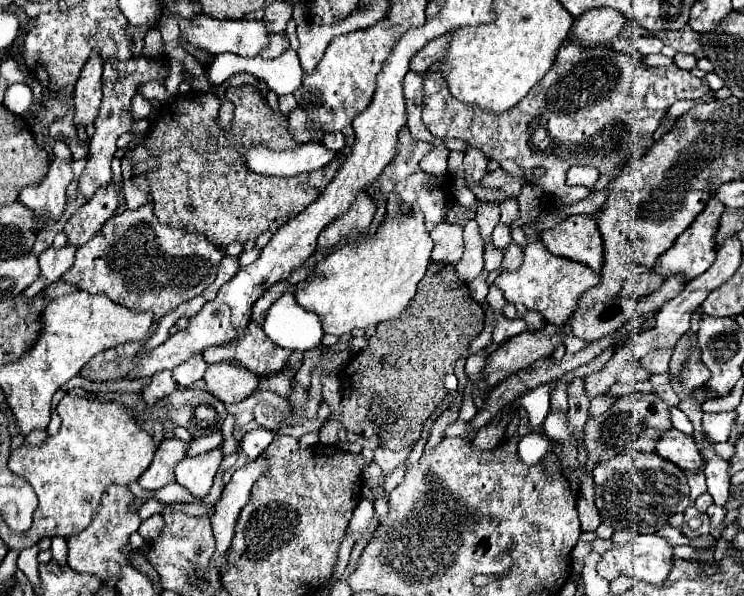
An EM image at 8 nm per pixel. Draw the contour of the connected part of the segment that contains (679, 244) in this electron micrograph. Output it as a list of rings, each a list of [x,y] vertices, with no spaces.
[[[711,193],[707,207],[695,217],[695,221],[691,223],[691,227],[687,227],[687,231],[683,231],[683,235],[679,235],[673,243],[673,247],[669,251],[665,251],[657,263],[655,269],[667,277],[671,273],[681,273],[689,279],[701,275],[703,271],[707,271],[711,267],[711,263],[715,261],[715,253],[717,253],[717,243],[715,243],[715,235],[719,233],[719,223],[721,223],[721,215],[723,215],[725,207],[723,203],[719,203],[719,199],[715,199],[715,193]]]

